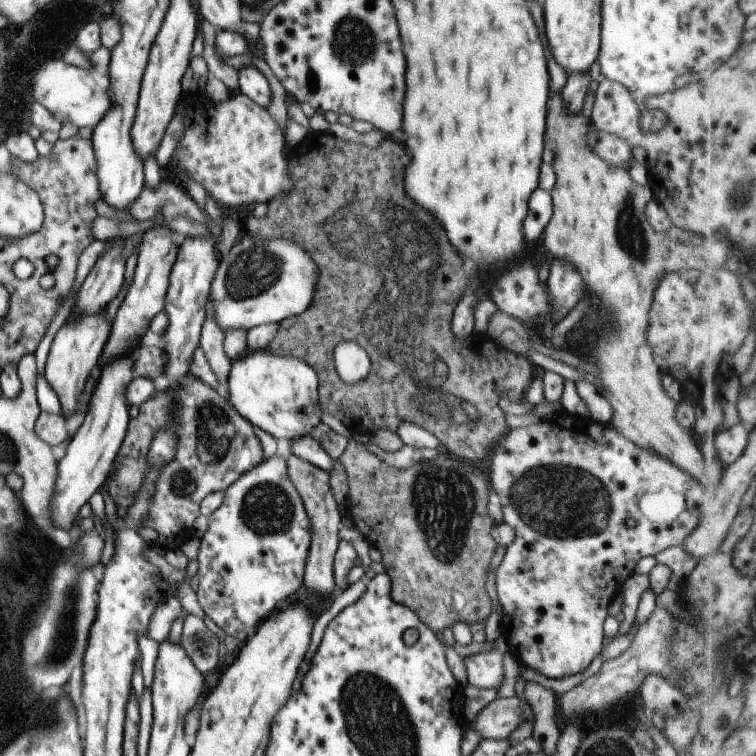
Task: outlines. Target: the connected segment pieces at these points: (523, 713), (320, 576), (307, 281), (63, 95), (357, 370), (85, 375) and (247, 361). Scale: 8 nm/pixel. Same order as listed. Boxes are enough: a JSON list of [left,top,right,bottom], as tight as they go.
[[464,696,534,740],[287,455,341,598],[212,228,318,330],[34,59,112,128],[334,341,370,384],[46,307,113,421],[226,350,323,442]]

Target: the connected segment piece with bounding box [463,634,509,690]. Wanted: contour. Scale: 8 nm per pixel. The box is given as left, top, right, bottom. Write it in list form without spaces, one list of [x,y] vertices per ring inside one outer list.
[[[504,634],[496,640],[496,646],[490,652],[476,653],[464,657],[466,680],[468,685],[476,688],[492,688],[498,690],[504,682],[504,666],[502,657],[509,648]]]

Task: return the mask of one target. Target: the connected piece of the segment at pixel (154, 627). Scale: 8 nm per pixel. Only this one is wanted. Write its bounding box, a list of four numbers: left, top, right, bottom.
[146,596,184,643]

